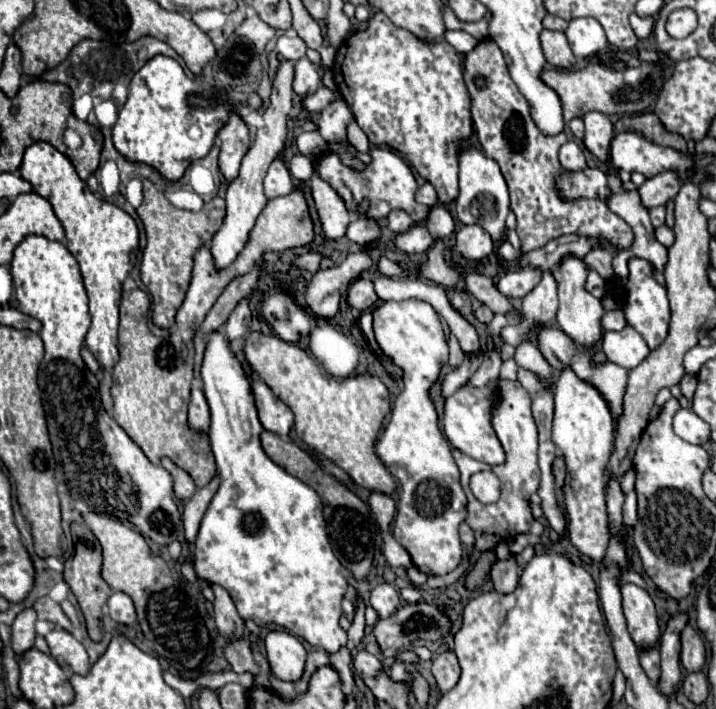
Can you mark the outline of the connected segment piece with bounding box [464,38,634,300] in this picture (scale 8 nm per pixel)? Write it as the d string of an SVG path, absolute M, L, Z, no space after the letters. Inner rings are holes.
M488 38L464 56L464 82L472 98L472 120L474 128L478 130L482 150L498 162L510 190L510 208L518 220L516 232L520 236L520 252L526 254L530 250L538 250L540 246L546 246L546 242L564 234L580 234L586 238L608 242L608 246L612 248L596 246L584 258L584 264L588 266L588 270L596 270L606 282L604 296L616 296L618 300L622 300L624 288L616 284L612 260L618 252L634 244L634 232L620 216L612 214L606 202L602 202L600 198L568 200L560 194L556 180L558 176L566 174L566 170L560 166L558 154L554 152L554 136L544 134L534 124L530 104L510 78L504 56L496 42ZM476 76L486 76L486 88L476 88Z

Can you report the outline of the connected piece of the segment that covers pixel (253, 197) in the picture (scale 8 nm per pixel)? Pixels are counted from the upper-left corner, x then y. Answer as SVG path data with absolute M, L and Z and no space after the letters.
M280 60L276 76L272 80L270 106L264 110L264 126L258 128L256 138L254 138L250 150L246 152L246 156L242 160L240 174L228 186L228 192L226 192L226 220L224 220L222 228L214 234L214 238L210 242L212 256L214 256L218 268L226 268L238 256L238 252L246 244L248 232L252 230L258 214L262 212L262 208L268 202L268 198L264 196L262 180L266 176L268 166L272 164L274 158L278 158L278 154L282 152L284 142L286 142L286 120L288 120L288 112L292 108L292 98L294 98L292 82L294 82L294 62L292 60Z

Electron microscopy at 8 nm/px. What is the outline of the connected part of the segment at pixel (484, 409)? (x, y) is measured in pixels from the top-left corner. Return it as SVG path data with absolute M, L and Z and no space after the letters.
M492 380L484 388L474 388L470 384L462 386L456 394L446 398L444 416L442 416L442 428L444 428L448 442L454 448L458 448L460 452L464 452L480 462L488 462L490 466L504 462L504 450L502 450L502 446L496 438L496 432L492 430L492 424L490 424L490 404L492 404L490 394L494 390L494 384L496 384L496 380Z

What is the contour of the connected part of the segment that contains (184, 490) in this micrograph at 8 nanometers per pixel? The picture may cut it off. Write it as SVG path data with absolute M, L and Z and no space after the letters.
M162 458L162 466L172 474L174 478L174 494L180 498L180 500L188 500L194 496L196 492L196 486L190 478L188 472L184 472L182 468L178 468L170 458Z

